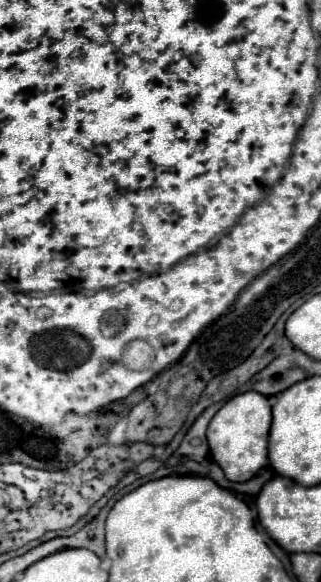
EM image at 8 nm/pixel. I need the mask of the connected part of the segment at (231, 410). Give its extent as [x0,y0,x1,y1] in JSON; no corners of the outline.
[207,391,271,481]

